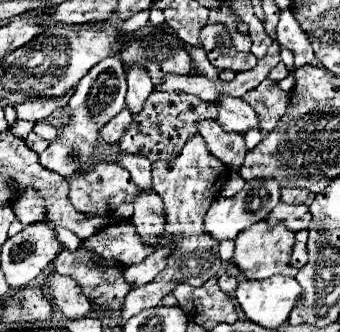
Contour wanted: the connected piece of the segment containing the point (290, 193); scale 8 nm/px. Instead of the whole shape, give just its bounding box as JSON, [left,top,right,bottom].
[282,189,314,205]

